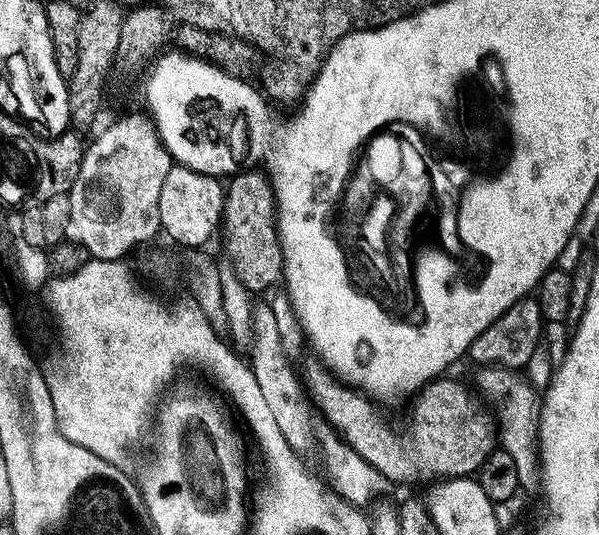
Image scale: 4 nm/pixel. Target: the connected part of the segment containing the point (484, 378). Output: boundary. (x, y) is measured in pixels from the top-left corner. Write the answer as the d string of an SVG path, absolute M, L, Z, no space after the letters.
M506 367L480 368L477 385L491 401L497 403L497 429L500 448L509 453L516 462L518 483L522 490L536 490L539 483L539 408L540 402L535 389L520 374Z

